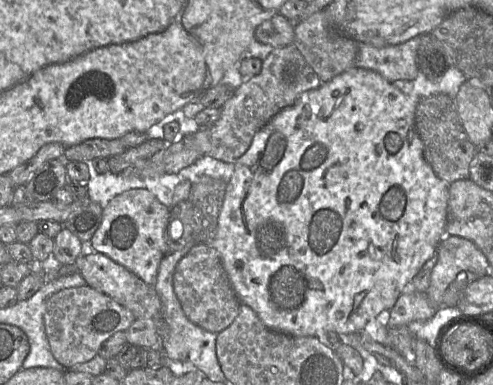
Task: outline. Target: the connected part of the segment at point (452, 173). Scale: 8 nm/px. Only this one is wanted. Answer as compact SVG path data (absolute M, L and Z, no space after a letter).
M442 93L417 97L415 125L423 142L423 156L437 177L448 184L468 179L470 163L477 153L477 147L470 142L461 124L456 98Z

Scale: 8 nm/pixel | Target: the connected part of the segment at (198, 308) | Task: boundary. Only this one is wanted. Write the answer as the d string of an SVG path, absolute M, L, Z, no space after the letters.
M196 244L180 259L175 267L173 287L187 318L207 331L223 331L239 314L241 302L225 271L222 257L209 244Z

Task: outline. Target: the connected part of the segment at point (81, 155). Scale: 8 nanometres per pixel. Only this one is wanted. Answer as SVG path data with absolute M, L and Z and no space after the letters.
M91 138L81 143L66 146L63 154L64 162L83 161L90 162L95 158L110 158L123 153L126 149L120 138L103 139Z

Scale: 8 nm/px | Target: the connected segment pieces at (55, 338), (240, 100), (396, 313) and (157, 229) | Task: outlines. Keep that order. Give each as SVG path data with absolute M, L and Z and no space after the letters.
M89 285L65 288L52 294L46 301L44 314L51 352L65 369L93 359L105 340L118 331L126 331L135 319L129 309Z
M294 44L273 49L262 61L261 71L243 80L234 95L221 107L219 119L208 127L211 148L207 155L235 163L248 150L254 135L277 113L291 106L303 92L321 85L319 76Z
M411 285L404 289L390 309L387 329L406 326L413 321L426 321L434 315L436 310L426 292L418 292Z
M145 188L130 189L114 197L104 207L103 220L90 242L97 252L105 254L141 278L145 283L154 286L161 260L167 254L166 227L169 214L170 209L162 204L151 191Z

